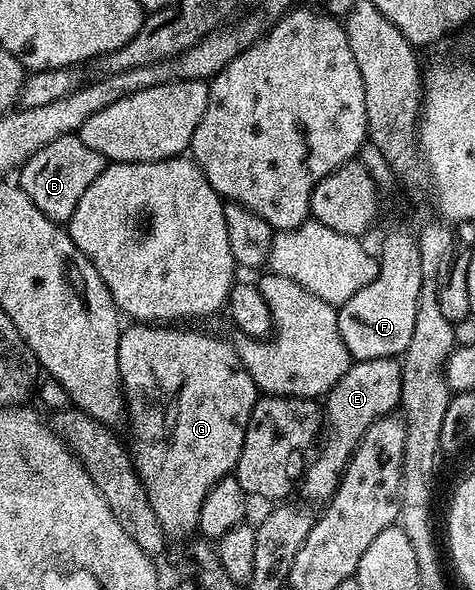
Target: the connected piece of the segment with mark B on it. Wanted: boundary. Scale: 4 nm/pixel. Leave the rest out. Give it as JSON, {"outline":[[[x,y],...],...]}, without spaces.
{"outline":[[[65,133],[60,139],[52,139],[36,155],[26,157],[20,170],[20,184],[22,189],[44,211],[48,219],[59,223],[69,222],[70,217],[76,211],[76,203],[92,187],[94,180],[106,170],[106,158],[100,155],[100,151],[92,151],[88,143],[84,143],[73,133]]]}

